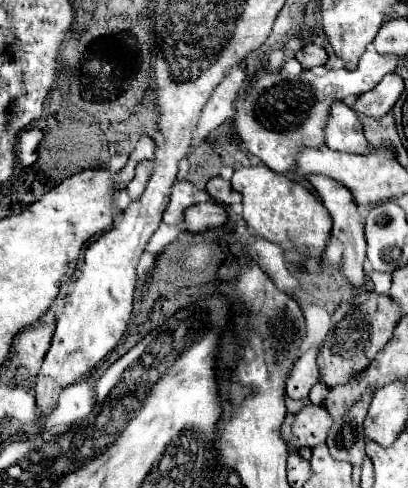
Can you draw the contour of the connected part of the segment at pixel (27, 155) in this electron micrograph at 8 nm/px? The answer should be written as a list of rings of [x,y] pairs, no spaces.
[[[37,127],[21,133],[21,137],[19,137],[19,157],[17,157],[21,165],[29,167],[37,161],[37,147],[39,147],[41,139],[43,139],[43,131],[37,129]]]

